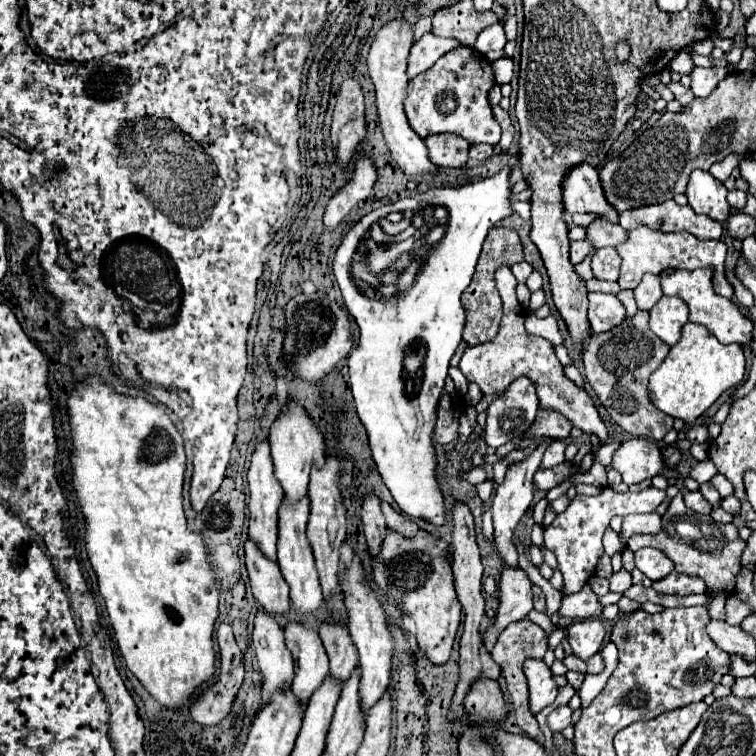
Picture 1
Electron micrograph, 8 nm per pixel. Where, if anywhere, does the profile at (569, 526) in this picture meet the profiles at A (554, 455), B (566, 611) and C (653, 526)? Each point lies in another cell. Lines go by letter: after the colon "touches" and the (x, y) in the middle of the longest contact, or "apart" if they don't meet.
A: apart
B: touches (575, 591)
C: touches (639, 512)

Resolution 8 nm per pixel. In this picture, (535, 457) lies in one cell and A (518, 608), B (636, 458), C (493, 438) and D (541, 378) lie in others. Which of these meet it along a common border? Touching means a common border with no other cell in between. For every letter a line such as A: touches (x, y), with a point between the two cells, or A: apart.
A: touches (511, 566)
B: apart
C: apart
D: apart

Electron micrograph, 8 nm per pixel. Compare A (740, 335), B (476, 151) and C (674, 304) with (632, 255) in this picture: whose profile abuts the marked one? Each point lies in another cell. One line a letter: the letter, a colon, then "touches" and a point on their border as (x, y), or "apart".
A: touches (697, 269)
B: apart
C: apart

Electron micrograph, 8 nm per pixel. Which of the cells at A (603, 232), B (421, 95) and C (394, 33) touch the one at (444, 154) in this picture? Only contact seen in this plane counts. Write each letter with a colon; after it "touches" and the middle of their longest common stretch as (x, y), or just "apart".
A: apart
B: touches (450, 133)
C: touches (430, 156)

